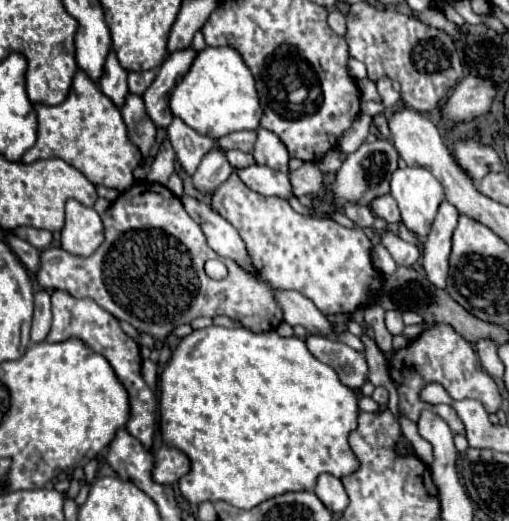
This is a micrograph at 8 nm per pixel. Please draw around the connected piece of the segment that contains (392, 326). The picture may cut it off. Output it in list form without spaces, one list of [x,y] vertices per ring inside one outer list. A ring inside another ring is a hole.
[[[399,310],[385,312],[385,324],[387,324],[387,330],[391,334],[403,334],[403,330],[405,330],[405,324],[401,320],[401,312]]]

